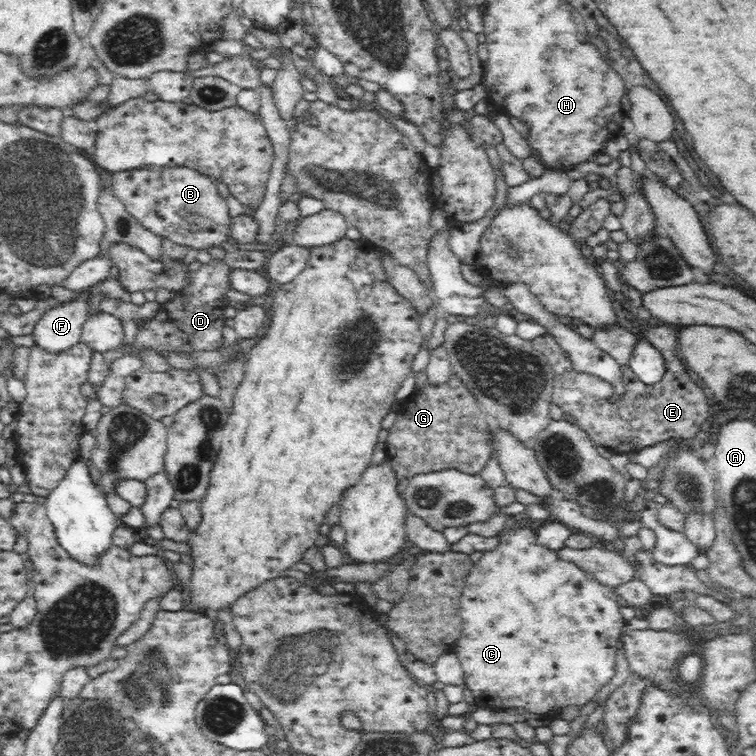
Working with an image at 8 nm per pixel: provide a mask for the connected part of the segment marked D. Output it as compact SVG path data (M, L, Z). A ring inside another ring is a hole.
M213 258L212 262L203 264L191 276L190 284L182 293L175 294L172 300L168 300L159 306L158 312L154 314L153 318L144 322L140 329L138 329L137 337L134 342L137 345L148 346L157 353L160 352L162 356L174 354L174 352L220 352L225 353L226 344L224 344L224 308L228 306L228 292L234 290L230 274L234 274L236 269L228 266L222 259Z

